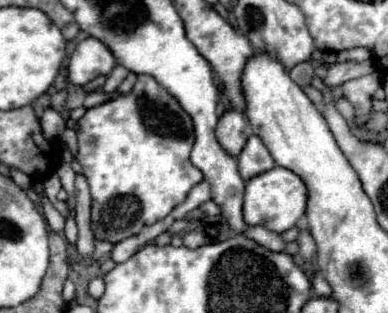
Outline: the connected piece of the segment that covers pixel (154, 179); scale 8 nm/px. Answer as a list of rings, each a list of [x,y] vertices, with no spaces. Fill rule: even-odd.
[[[139,75],[135,87],[127,95],[119,95],[103,105],[87,109],[87,113],[77,121],[77,137],[77,161],[81,163],[83,175],[89,181],[89,191],[93,199],[91,227],[95,239],[99,241],[119,243],[127,237],[137,235],[145,225],[153,225],[159,219],[165,219],[175,205],[183,203],[191,187],[203,181],[203,173],[189,161],[195,139],[191,117],[149,75]]]

